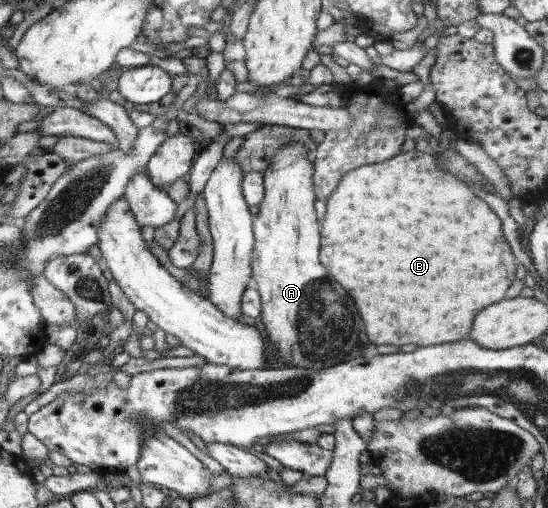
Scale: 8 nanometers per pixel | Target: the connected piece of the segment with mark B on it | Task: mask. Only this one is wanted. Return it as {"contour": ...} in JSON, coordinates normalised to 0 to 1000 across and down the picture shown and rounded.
{"contour":[[[752,295],[732,299],[701,319],[650,329],[646,335],[637,335],[620,352],[608,378],[609,382],[593,398],[595,425],[584,445],[588,465],[584,518],[599,528],[599,535],[609,543],[609,551],[620,555],[620,563],[631,567],[631,575],[646,587],[646,594],[661,618],[668,657],[679,677],[719,677],[719,681],[755,677],[755,681],[777,683],[858,667],[854,657],[861,654],[861,630],[865,630],[869,614],[876,614],[883,602],[894,602],[894,598],[923,587],[927,567],[943,551],[945,516],[920,467],[916,435],[881,392],[863,382],[859,368],[836,354],[827,343],[807,335],[792,303]]]}

